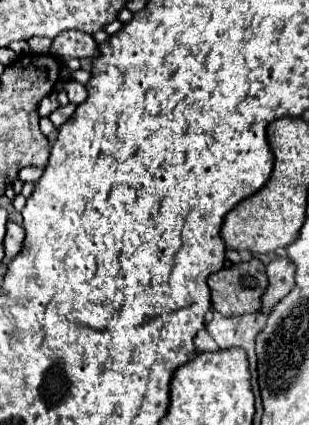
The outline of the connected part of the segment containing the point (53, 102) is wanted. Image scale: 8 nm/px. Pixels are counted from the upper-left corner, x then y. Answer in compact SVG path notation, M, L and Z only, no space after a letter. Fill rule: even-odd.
M51 91L51 95L49 95L49 97L41 99L41 103L39 103L39 115L41 115L41 117L49 117L57 107L59 107L57 93L55 93L55 91Z

